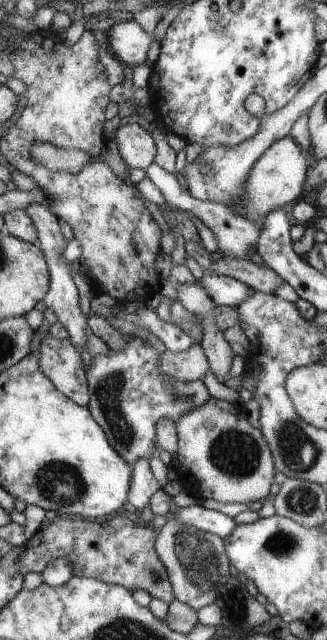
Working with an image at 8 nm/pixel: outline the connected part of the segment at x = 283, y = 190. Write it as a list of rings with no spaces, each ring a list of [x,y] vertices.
[[[285,136],[283,139],[277,139],[275,143],[259,159],[252,169],[252,175],[249,175],[247,183],[247,207],[233,207],[251,223],[263,225],[273,211],[284,209],[285,203],[295,201],[303,193],[303,181],[305,181],[305,155],[301,153],[299,145],[295,139]]]

